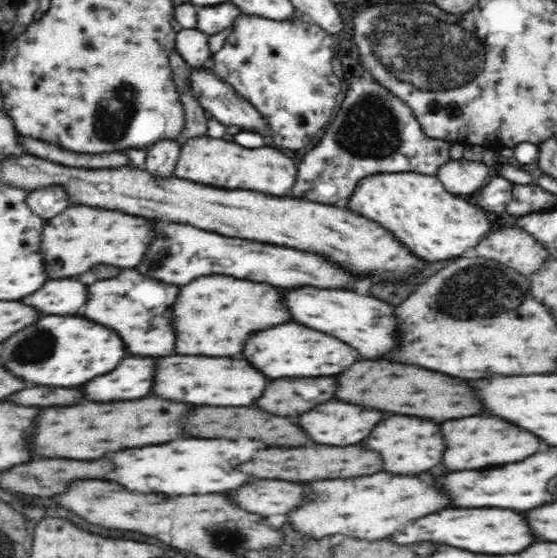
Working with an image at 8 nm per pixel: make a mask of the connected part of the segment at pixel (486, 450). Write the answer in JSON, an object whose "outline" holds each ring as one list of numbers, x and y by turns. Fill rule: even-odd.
{"outline":[[466,417,442,423,442,431,448,441,448,449,444,455,444,465,452,471,464,471,466,467,498,467,502,463,516,463,518,459,528,459,530,455,540,451,540,439,530,435,530,431,522,431,522,427,510,427,510,423,502,423,502,419,490,417]]}

